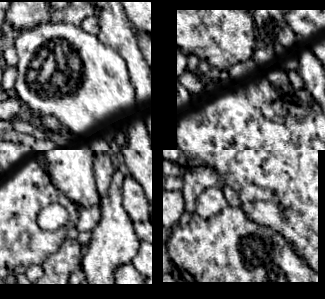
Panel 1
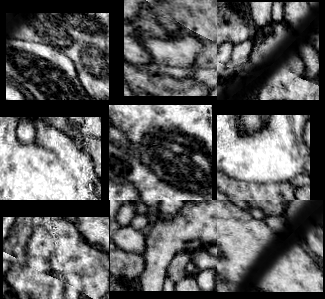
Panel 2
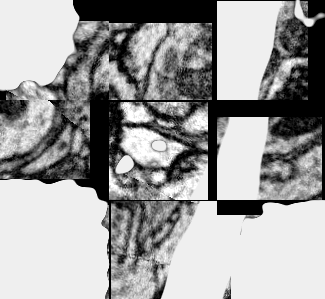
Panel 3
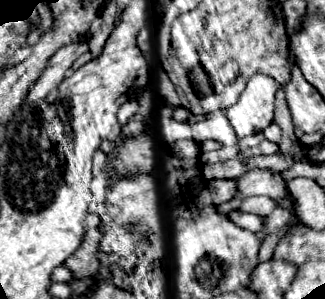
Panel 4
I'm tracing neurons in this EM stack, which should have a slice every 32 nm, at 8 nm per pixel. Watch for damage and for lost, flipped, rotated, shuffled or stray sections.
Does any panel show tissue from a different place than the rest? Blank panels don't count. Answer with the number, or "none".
1

